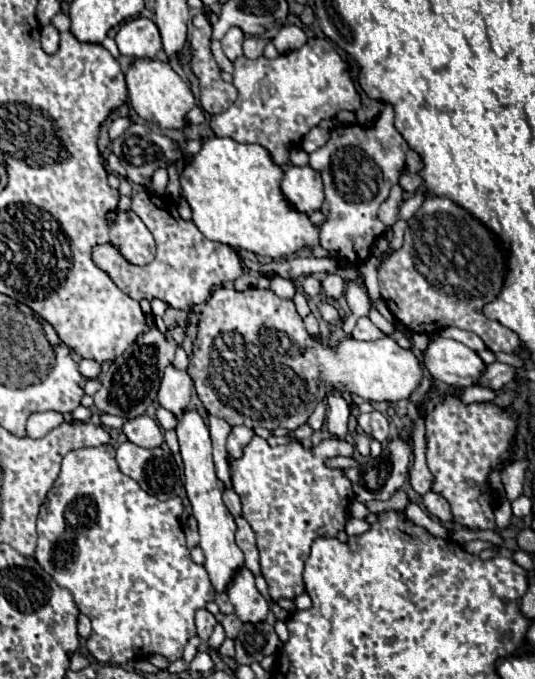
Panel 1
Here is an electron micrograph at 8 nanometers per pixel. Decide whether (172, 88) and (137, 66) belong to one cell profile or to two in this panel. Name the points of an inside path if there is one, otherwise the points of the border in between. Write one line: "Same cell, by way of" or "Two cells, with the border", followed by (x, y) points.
Same cell, by way of (156, 78)

